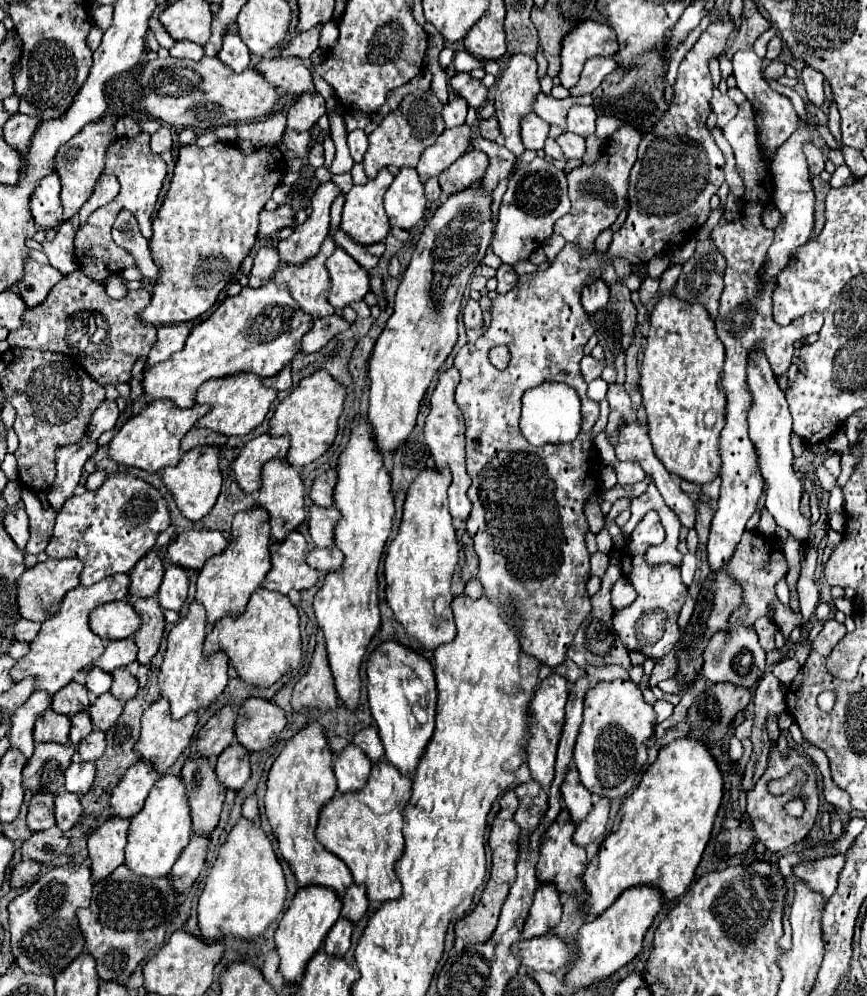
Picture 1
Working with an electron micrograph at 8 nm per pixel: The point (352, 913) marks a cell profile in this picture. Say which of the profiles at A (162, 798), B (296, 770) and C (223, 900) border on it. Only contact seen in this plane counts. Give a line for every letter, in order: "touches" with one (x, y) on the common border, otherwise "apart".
A: apart
B: touches (346, 891)
C: apart

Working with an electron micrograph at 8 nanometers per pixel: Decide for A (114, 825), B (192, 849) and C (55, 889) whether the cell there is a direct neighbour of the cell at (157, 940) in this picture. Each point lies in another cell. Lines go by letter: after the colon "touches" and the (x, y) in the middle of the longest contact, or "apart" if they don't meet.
A: touches (111, 872)
B: touches (173, 885)
C: touches (78, 919)

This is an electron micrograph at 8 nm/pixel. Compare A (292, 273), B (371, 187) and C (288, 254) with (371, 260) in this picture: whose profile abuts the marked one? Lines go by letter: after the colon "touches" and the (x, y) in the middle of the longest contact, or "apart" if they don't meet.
A: touches (334, 240)
B: touches (349, 233)
C: touches (330, 213)

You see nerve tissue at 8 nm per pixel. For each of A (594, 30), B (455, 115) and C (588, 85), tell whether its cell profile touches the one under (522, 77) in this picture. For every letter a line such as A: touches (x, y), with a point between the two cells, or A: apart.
A: apart
B: apart
C: apart

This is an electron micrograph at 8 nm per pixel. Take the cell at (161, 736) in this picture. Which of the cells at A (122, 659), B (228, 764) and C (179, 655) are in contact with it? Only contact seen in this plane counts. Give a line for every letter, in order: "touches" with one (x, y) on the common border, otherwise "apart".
A: apart
B: apart
C: touches (170, 709)

